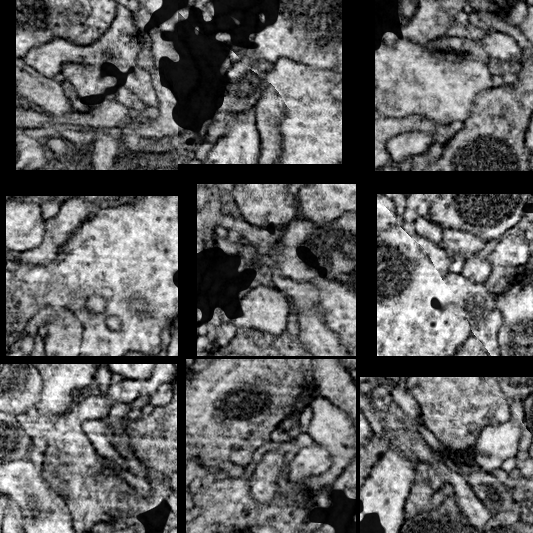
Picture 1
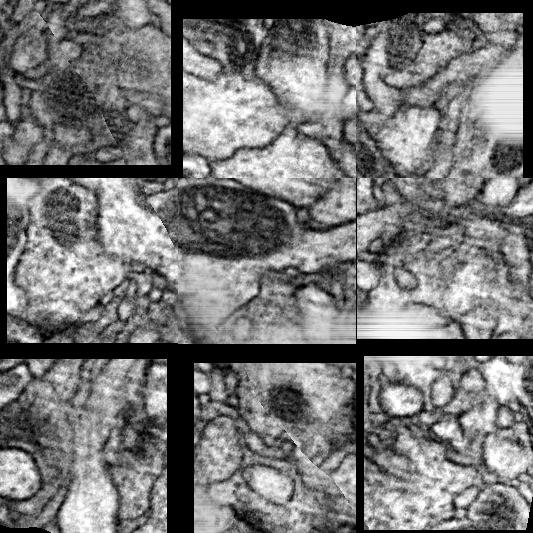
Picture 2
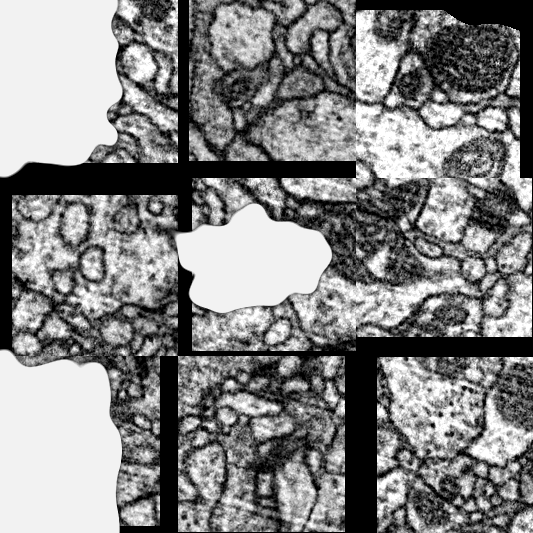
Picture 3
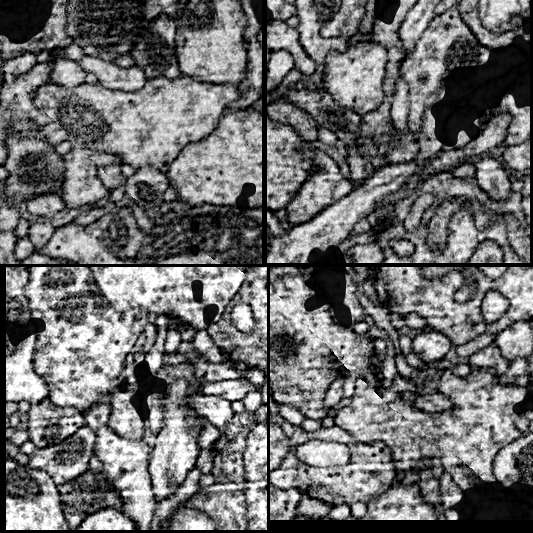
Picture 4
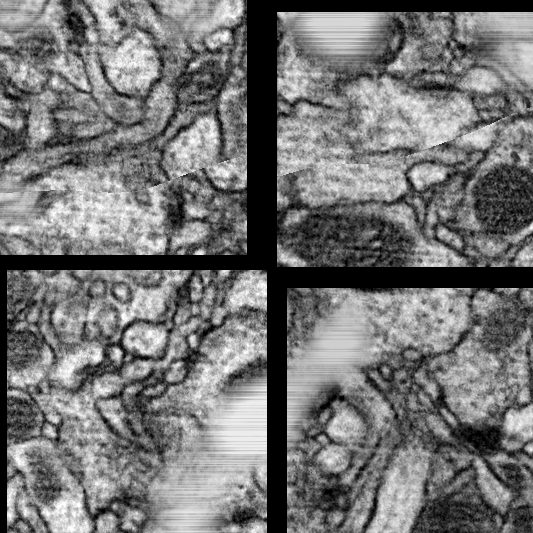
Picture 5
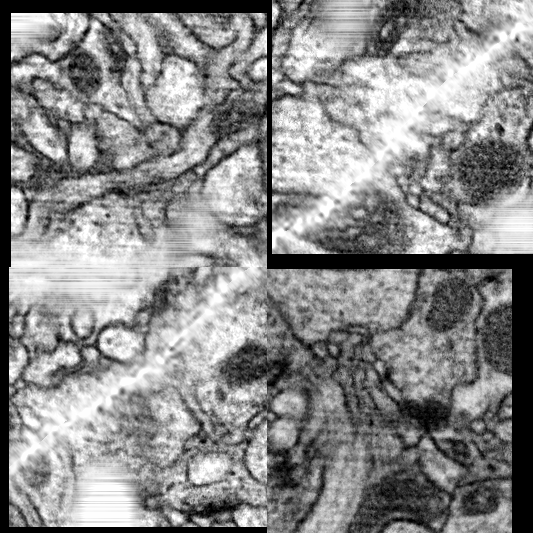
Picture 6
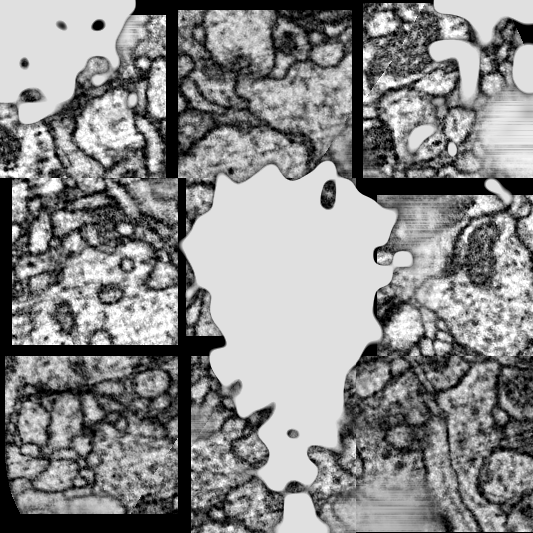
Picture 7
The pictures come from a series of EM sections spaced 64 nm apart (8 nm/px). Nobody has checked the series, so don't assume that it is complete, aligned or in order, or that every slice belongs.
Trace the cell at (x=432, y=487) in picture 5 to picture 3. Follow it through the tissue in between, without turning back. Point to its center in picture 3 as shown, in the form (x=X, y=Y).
(x=381, y=449)

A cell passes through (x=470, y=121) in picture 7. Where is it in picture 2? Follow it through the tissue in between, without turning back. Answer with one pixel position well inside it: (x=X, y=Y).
(x=71, y=136)

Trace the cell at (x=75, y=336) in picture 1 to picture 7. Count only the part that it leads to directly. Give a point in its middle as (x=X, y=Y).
(x=68, y=420)

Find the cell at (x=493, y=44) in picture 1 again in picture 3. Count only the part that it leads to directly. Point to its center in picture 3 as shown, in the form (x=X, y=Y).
(x=495, y=120)

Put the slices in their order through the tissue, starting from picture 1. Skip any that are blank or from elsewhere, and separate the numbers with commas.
1, 5, 6, 2, 4, 3, 7

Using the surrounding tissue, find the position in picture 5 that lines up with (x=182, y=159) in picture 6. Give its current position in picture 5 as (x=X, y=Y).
(x=140, y=131)

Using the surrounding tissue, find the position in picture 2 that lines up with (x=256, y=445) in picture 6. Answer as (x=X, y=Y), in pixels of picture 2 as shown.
(x=234, y=447)

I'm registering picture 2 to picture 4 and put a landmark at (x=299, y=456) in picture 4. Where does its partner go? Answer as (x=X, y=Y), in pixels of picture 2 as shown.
(x=244, y=476)

